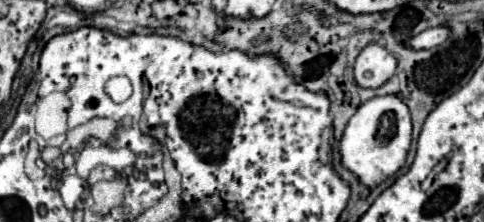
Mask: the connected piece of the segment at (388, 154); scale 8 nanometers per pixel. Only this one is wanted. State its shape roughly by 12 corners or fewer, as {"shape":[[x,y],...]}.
{"shape":[[397,96],[359,106],[341,162],[365,186],[395,174],[411,146],[411,112]]}

